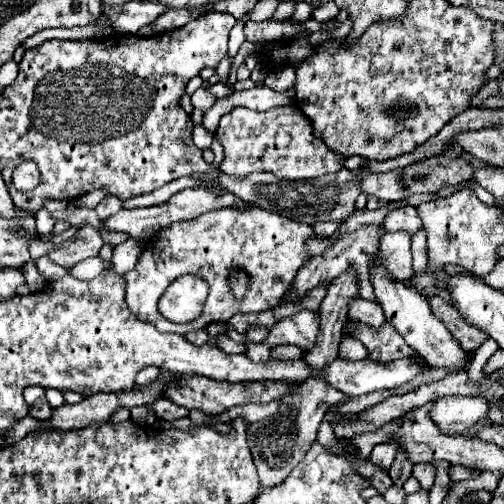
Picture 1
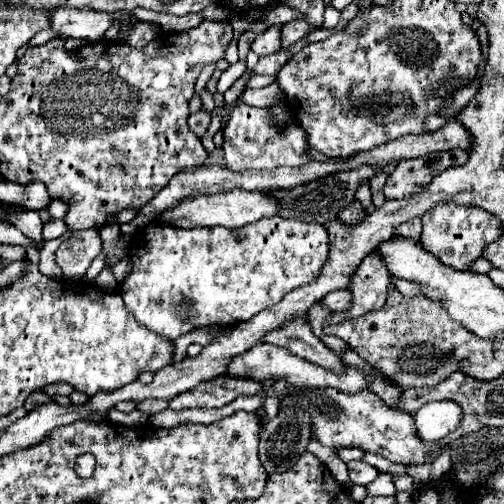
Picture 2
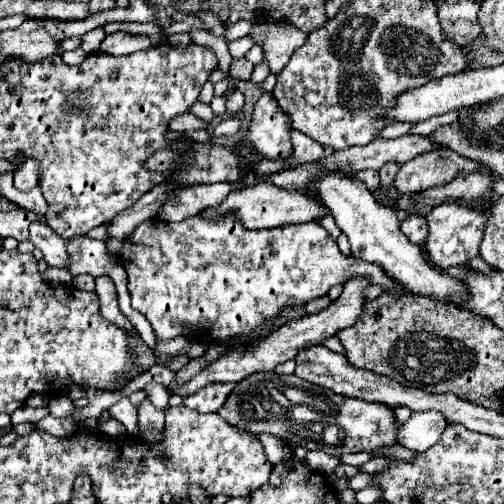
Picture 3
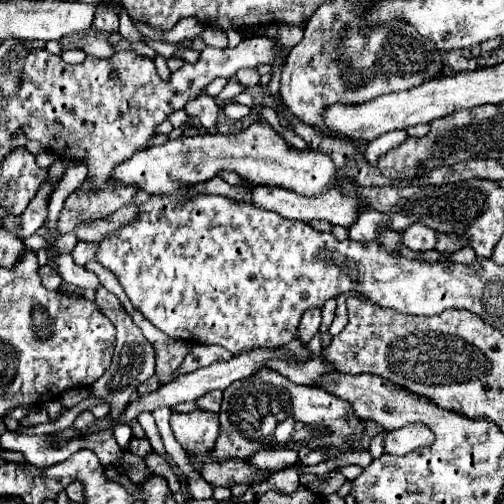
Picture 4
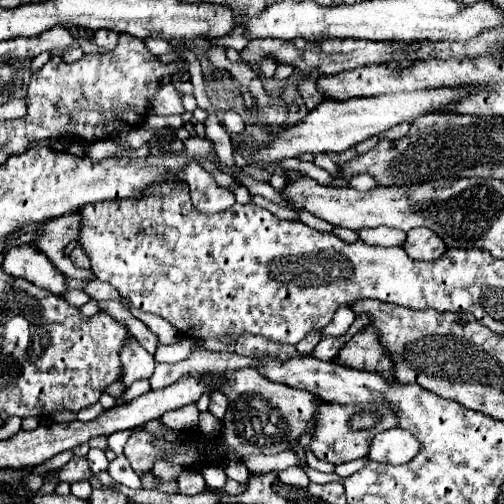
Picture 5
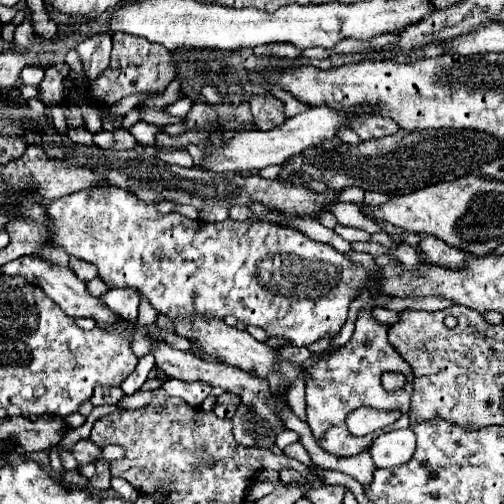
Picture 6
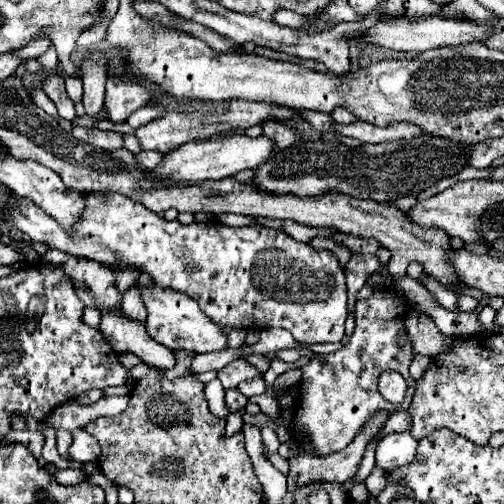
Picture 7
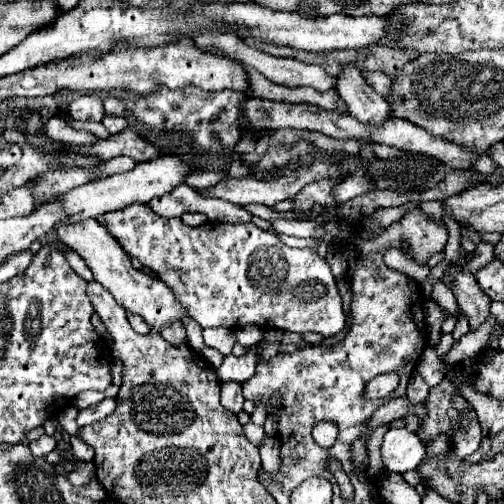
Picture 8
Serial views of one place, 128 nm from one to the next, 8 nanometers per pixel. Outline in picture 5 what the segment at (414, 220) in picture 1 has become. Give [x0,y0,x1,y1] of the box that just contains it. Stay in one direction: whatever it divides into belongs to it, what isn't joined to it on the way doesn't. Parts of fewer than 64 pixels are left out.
[404,228,446,260]

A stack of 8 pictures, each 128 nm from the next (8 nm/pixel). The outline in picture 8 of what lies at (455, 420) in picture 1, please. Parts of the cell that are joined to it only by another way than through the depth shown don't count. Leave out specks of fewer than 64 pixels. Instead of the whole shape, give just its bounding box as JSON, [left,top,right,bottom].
[382,428,426,474]

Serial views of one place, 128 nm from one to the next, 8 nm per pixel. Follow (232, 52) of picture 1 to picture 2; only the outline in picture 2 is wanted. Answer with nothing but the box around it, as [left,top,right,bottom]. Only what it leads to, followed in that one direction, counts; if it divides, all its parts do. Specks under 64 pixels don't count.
[217,60,246,94]

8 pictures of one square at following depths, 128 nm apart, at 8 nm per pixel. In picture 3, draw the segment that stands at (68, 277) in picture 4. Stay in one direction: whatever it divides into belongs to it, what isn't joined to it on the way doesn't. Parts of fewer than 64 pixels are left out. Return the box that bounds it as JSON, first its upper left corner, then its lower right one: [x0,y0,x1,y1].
[30,224,68,268]

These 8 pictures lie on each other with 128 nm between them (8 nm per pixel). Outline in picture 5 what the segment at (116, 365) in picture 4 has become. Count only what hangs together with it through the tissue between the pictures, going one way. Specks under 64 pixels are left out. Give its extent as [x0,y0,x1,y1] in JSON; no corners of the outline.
[120,338,154,386]

